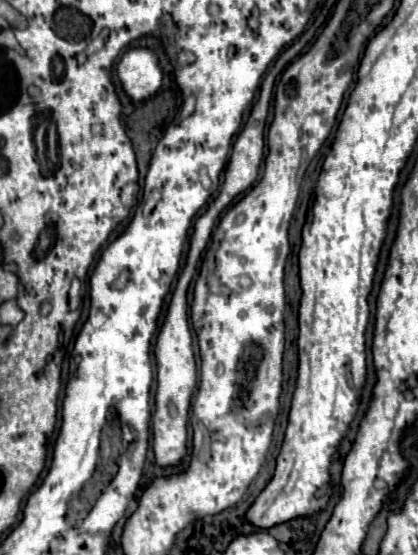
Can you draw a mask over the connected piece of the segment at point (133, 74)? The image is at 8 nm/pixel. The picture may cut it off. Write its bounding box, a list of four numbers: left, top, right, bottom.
[116,48,162,102]

